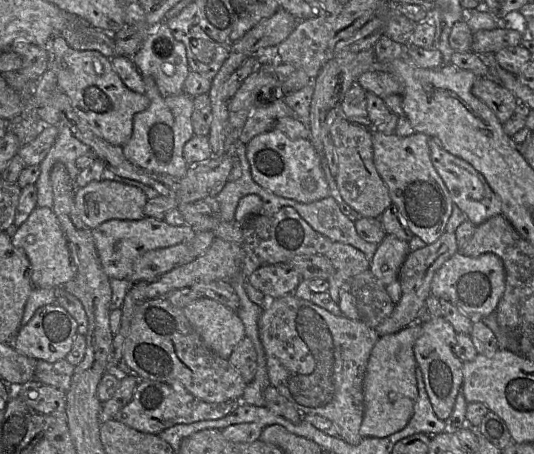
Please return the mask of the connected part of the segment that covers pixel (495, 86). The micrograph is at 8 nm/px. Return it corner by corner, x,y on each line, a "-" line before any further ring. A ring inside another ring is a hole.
490,77
478,78
472,90
477,98
491,108
502,124
515,115
518,99
497,80

